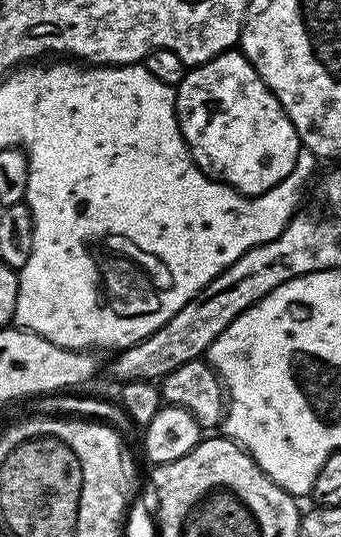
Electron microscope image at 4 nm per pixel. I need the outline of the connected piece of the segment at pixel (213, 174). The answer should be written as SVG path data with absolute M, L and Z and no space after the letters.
M242 51L223 52L219 56L214 56L209 62L194 65L188 70L185 78L179 83L179 87L175 89L175 112L179 115L179 129L183 135L183 140L187 147L191 149L191 157L195 159L196 166L212 180L220 181L228 184L230 188L237 189L242 196L260 196L265 194L265 190L273 190L273 186L277 186L295 168L295 163L301 151L297 130L290 118L287 117L287 111L283 109L279 99L271 93L271 87L260 78L257 69L251 65Z

